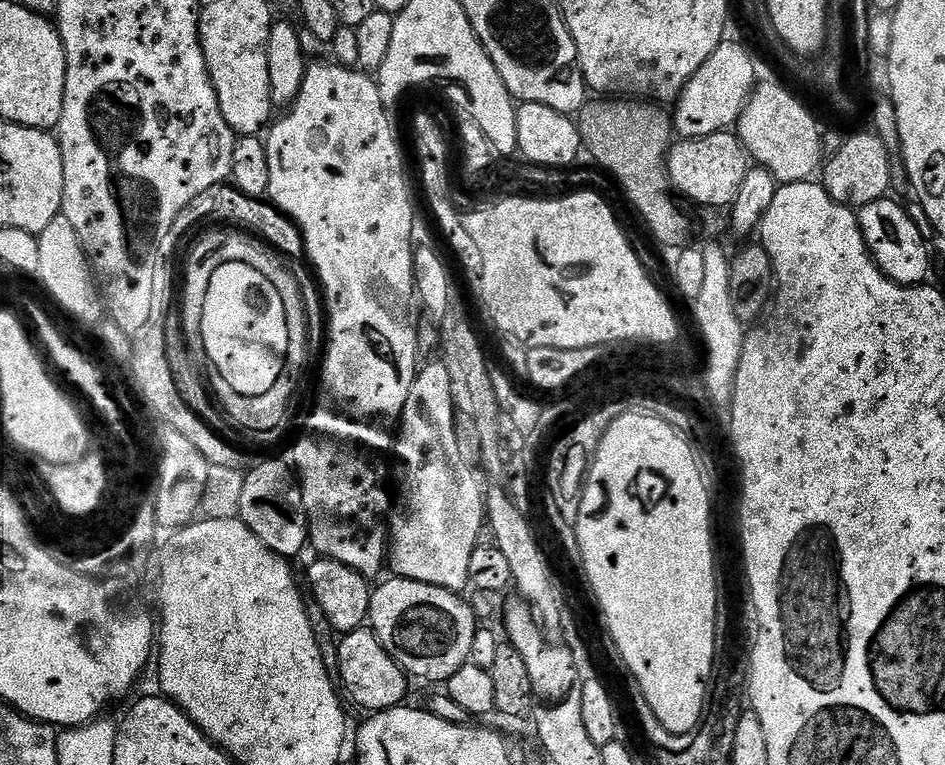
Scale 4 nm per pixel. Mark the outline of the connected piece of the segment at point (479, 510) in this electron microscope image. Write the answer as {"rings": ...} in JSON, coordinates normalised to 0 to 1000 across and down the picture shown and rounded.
{"rings":[[[469,469],[461,471],[458,476],[453,476],[443,482],[441,485],[440,493],[438,494],[438,499],[434,505],[434,515],[430,515],[430,531],[428,532],[428,539],[423,542],[423,548],[421,550],[421,558],[423,558],[423,566],[420,563],[417,570],[417,601],[419,596],[419,601],[423,605],[423,644],[418,644],[417,648],[417,663],[413,671],[413,705],[411,707],[411,719],[408,723],[408,732],[410,736],[413,739],[413,742],[416,742],[416,749],[419,753],[424,753],[425,756],[430,756],[431,758],[441,758],[442,761],[451,761],[452,763],[458,763],[459,766],[463,766],[465,769],[471,769],[474,774],[481,774],[484,776],[490,775],[492,770],[495,769],[495,746],[497,745],[497,724],[502,724],[502,719],[504,718],[504,712],[509,710],[510,701],[508,701],[508,694],[513,694],[514,690],[514,643],[513,639],[510,637],[508,639],[508,627],[506,624],[503,622],[502,612],[495,608],[493,604],[489,601],[487,593],[485,593],[485,571],[481,566],[481,546],[483,540],[485,537],[485,529],[483,529],[483,523],[478,519],[478,492],[480,497],[480,486],[477,480]]]}

